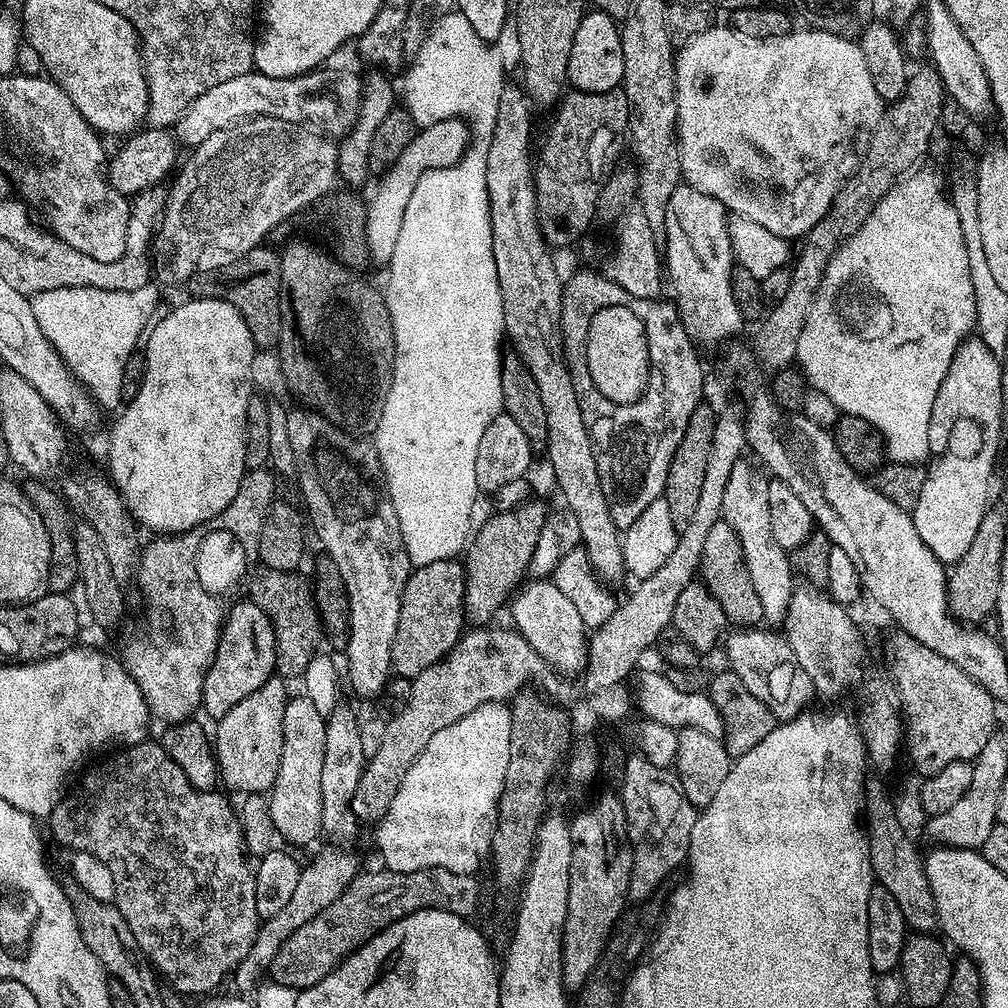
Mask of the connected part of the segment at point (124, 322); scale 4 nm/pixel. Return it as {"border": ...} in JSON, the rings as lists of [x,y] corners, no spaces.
{"border":[[[151,283],[138,290],[54,288],[31,297],[34,318],[38,318],[38,326],[42,326],[42,334],[46,334],[54,350],[58,350],[58,354],[64,359],[68,369],[87,388],[88,393],[92,395],[92,399],[101,409],[121,407],[122,374],[126,370],[126,362],[137,351],[136,343],[139,340],[141,343],[150,321],[157,315],[156,303],[159,302],[160,296],[154,288]]]}

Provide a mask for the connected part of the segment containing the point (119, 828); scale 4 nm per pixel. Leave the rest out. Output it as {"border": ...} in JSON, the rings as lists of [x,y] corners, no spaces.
{"border":[[[145,742],[143,744],[133,744],[131,746],[125,747],[123,750],[117,751],[120,752],[117,756],[112,756],[109,760],[104,760],[101,762],[97,768],[92,768],[84,777],[80,780],[80,785],[77,786],[76,792],[69,791],[65,795],[64,799],[60,801],[60,805],[52,812],[52,815],[47,817],[46,824],[49,824],[52,827],[52,834],[56,838],[57,842],[60,844],[65,844],[68,847],[68,850],[72,852],[89,852],[94,854],[98,858],[102,858],[102,862],[106,862],[106,866],[110,866],[110,874],[114,874],[114,894],[115,905],[117,910],[122,914],[122,918],[126,918],[126,926],[130,926],[130,934],[134,934],[134,942],[138,942],[138,946],[142,950],[142,954],[145,958],[148,959],[148,963],[156,969],[157,973],[166,981],[168,979],[167,987],[171,991],[179,992],[185,997],[191,998],[191,996],[200,996],[203,997],[205,994],[212,994],[217,991],[216,988],[224,980],[224,975],[231,973],[233,970],[240,965],[240,963],[248,957],[248,952],[254,947],[254,938],[256,937],[256,932],[259,930],[262,923],[258,910],[256,909],[256,874],[253,868],[253,865],[250,863],[250,857],[244,846],[244,831],[240,828],[240,818],[237,812],[237,809],[234,807],[234,804],[231,804],[224,796],[219,796],[219,791],[213,790],[210,792],[204,792],[200,788],[196,788],[190,782],[190,778],[186,778],[186,774],[182,774],[182,766],[178,766],[178,762],[174,762],[174,758],[170,758],[170,754],[166,754],[163,743],[156,742]]]}

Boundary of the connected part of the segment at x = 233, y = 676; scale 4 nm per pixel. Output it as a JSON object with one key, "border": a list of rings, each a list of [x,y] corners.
{"border":[[[237,599],[228,617],[224,620],[224,629],[214,654],[214,662],[204,679],[202,686],[202,712],[213,718],[230,714],[242,698],[250,698],[258,686],[262,686],[277,671],[275,628],[262,607],[252,599]]]}

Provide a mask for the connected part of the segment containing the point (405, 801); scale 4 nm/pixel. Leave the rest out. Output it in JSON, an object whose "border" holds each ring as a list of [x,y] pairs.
{"border":[[[493,703],[478,706],[464,718],[459,718],[454,722],[454,726],[446,726],[446,730],[438,730],[430,742],[426,742],[426,750],[418,754],[418,758],[406,770],[394,798],[390,802],[387,812],[380,817],[376,828],[376,848],[380,851],[380,856],[384,859],[383,867],[389,872],[413,872],[423,868],[445,868],[455,872],[466,872],[469,874],[479,873],[480,863],[485,862],[492,847],[492,830],[496,823],[496,807],[502,794],[502,786],[506,778],[506,765],[510,762],[510,730],[512,729],[512,709],[507,703]]]}

